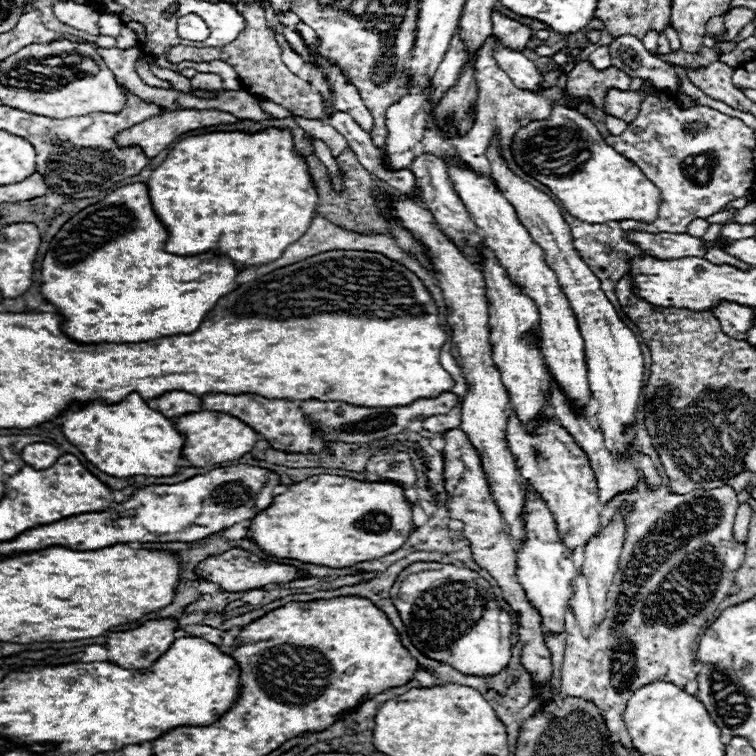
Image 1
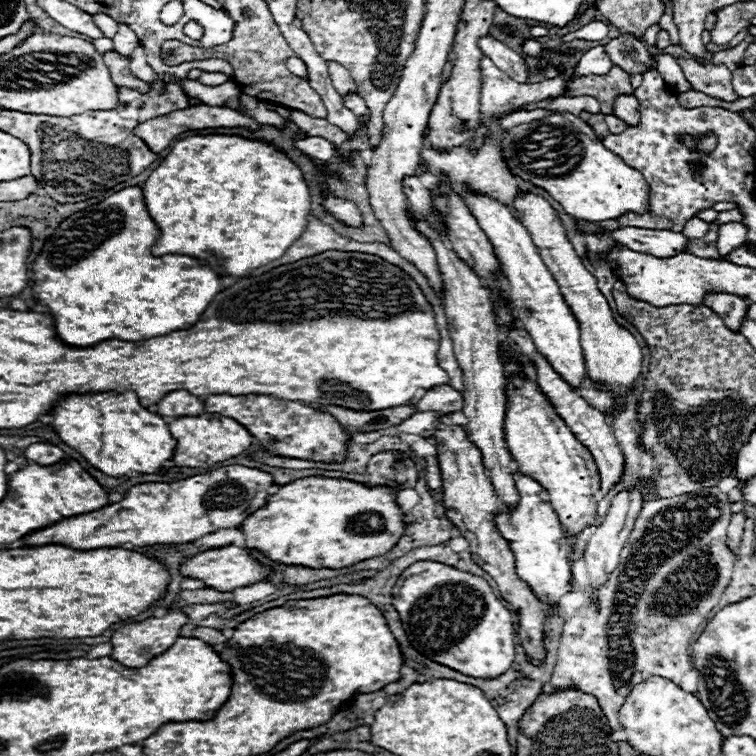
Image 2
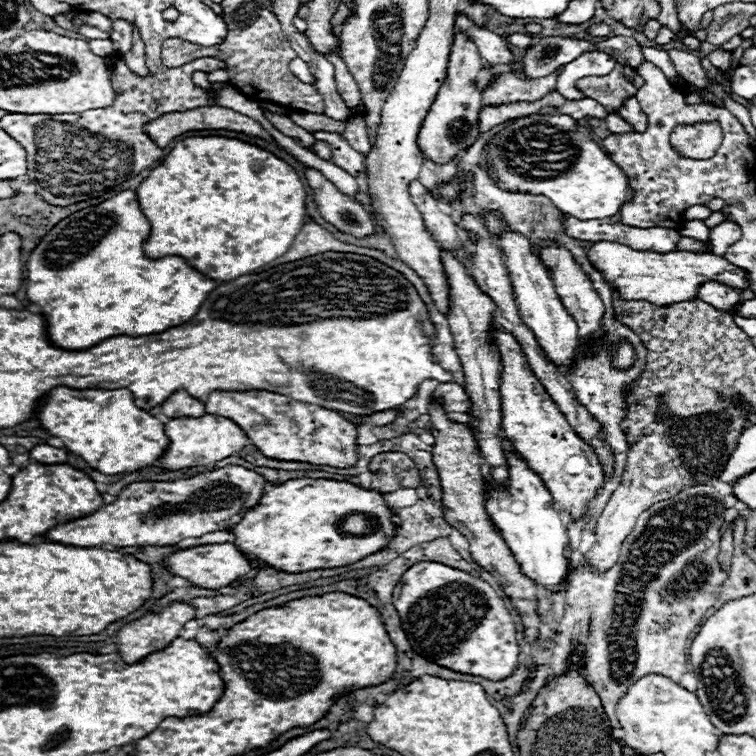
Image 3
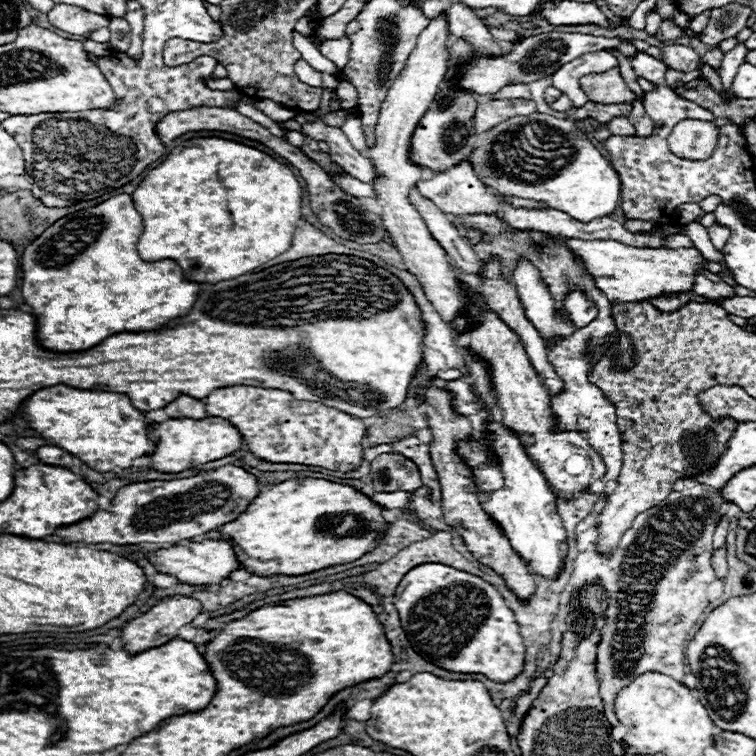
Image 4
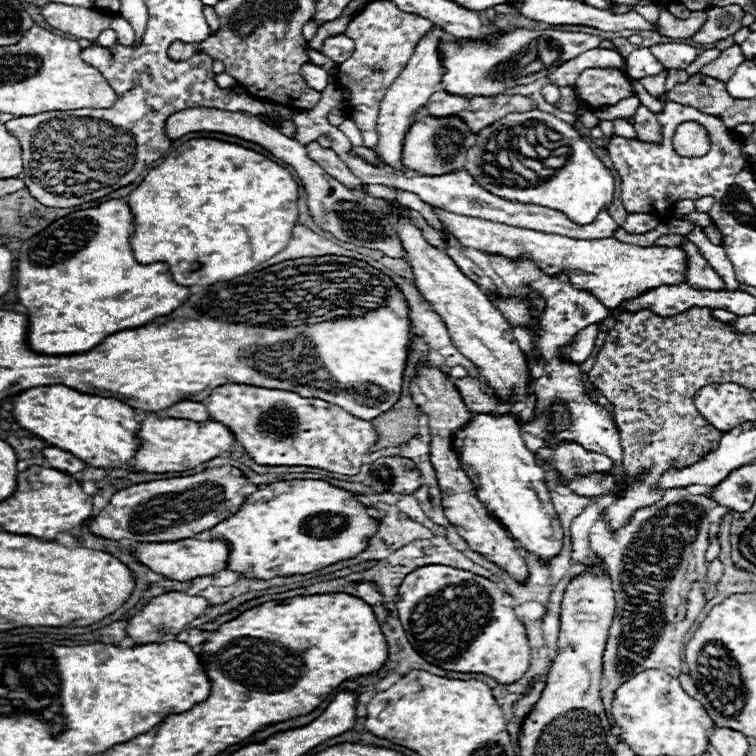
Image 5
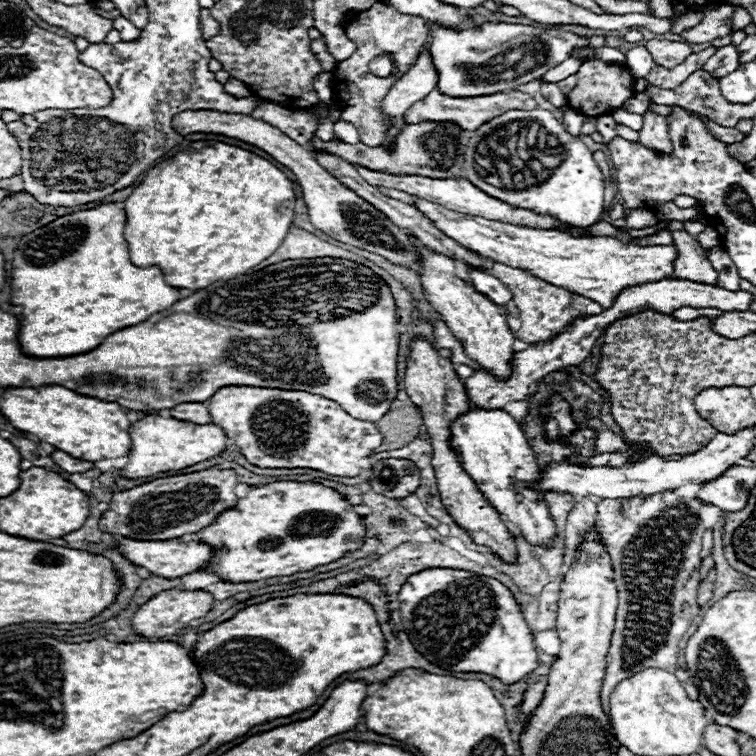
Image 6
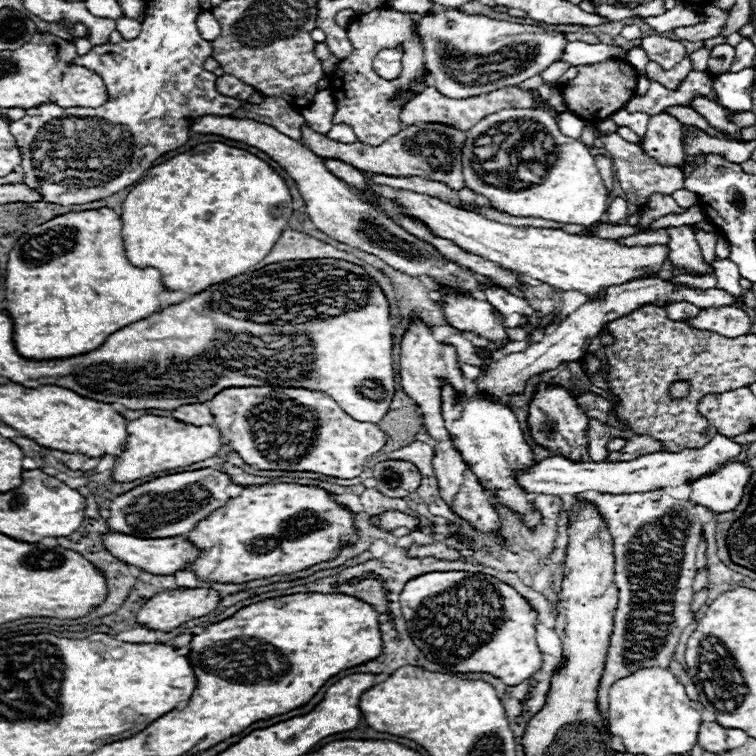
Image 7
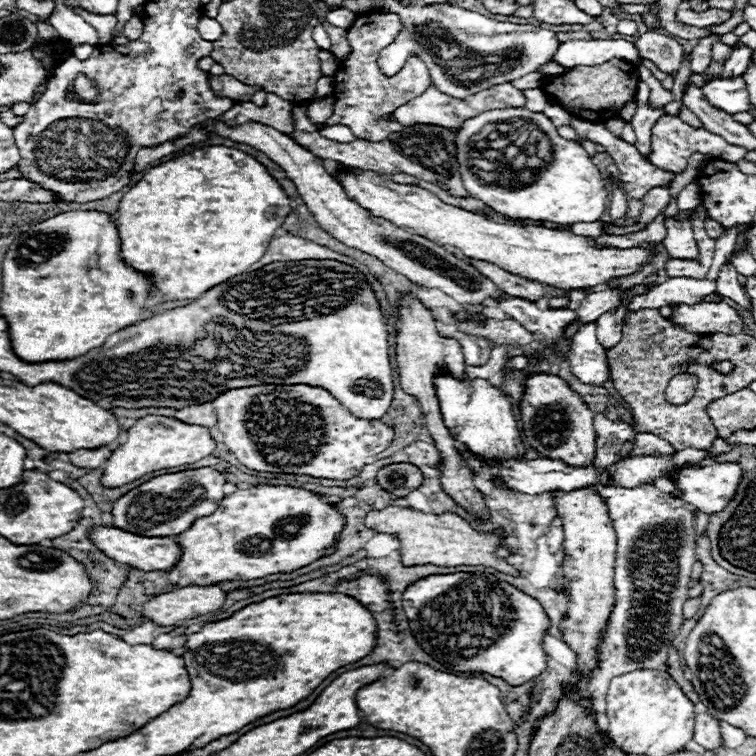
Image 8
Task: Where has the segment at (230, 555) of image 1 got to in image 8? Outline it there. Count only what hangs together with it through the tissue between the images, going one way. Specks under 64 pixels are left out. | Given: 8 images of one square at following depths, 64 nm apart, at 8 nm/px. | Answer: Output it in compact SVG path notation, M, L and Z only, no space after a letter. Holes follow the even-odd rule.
M98 526L90 532L90 540L112 560L120 562L120 564L128 564L140 570L172 570L180 558L182 558L182 546L178 544L178 538L146 538L146 536L136 536L112 526Z

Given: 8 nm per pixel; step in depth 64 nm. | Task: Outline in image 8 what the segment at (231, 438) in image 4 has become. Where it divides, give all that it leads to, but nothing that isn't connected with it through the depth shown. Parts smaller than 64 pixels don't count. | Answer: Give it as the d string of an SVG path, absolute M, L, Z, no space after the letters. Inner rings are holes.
M144 416L128 428L126 442L122 442L108 458L102 484L108 488L118 488L156 470L198 462L210 456L214 450L216 450L216 440L212 438L206 426L192 426L166 416Z

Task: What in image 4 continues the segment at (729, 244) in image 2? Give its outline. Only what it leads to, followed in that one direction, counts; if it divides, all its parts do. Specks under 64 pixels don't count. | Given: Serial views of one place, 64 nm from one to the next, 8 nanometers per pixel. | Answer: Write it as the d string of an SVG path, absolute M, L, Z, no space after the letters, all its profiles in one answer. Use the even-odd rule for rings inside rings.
M714 224L708 228L708 234L710 234L710 240L716 246L716 250L722 250L732 232L730 232L730 228L724 228L722 224Z

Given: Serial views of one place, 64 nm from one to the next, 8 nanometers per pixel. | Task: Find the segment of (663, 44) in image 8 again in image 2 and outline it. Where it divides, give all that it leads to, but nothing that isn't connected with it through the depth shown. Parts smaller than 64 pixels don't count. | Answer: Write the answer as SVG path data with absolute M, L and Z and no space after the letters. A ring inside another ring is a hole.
M678 58L686 80L692 84L694 90L704 92L706 96L720 98L726 102L734 102L740 96L734 92L730 80L732 80L732 70L728 70L724 64L708 64L702 66L694 60L684 60Z

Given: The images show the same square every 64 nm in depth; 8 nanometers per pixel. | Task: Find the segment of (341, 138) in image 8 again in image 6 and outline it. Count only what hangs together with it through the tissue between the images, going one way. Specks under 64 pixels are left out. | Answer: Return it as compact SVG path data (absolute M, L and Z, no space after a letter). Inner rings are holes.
M338 121L333 126L334 136L346 140L348 144L358 144L360 136L356 127L348 122Z

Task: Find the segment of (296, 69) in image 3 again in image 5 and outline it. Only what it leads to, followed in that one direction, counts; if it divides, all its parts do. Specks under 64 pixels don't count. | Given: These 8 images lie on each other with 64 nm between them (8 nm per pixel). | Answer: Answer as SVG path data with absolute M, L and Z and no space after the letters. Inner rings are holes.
M302 64L300 74L308 82L308 86L312 86L314 90L322 92L328 86L328 74L326 74L324 68L318 68L314 64Z

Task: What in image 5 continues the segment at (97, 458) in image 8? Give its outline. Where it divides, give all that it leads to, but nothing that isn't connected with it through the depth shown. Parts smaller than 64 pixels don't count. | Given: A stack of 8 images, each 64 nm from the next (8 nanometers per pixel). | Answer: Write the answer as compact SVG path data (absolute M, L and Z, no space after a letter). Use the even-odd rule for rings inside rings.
M56 446L44 448L42 452L44 452L46 462L48 462L52 468L62 470L62 472L68 472L68 474L76 474L76 472L84 470L84 466L86 466L82 460L78 460L78 458L72 456L70 452L64 452L64 450L56 448Z

